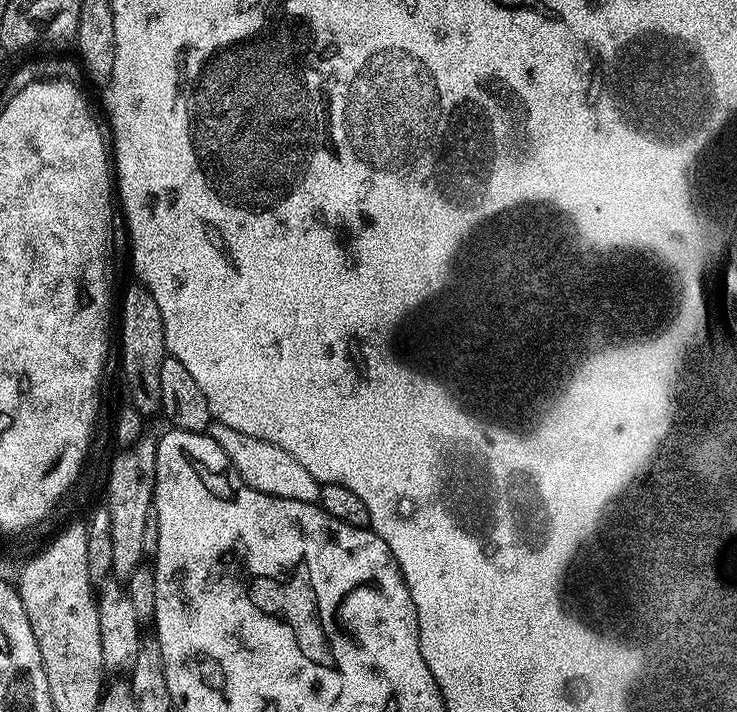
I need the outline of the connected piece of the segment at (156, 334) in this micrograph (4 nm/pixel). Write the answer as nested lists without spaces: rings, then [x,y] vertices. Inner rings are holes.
[[[133,282],[128,289],[124,292],[124,301],[119,301],[118,304],[118,320],[120,316],[120,360],[124,363],[124,384],[128,387],[128,398],[130,402],[135,405],[138,411],[140,411],[141,416],[148,418],[151,417],[151,412],[154,414],[160,412],[160,395],[162,394],[162,362],[166,355],[166,349],[164,347],[164,327],[162,326],[162,314],[158,310],[158,302],[154,302],[154,298],[150,294],[150,290],[146,290],[144,285],[139,282]]]

